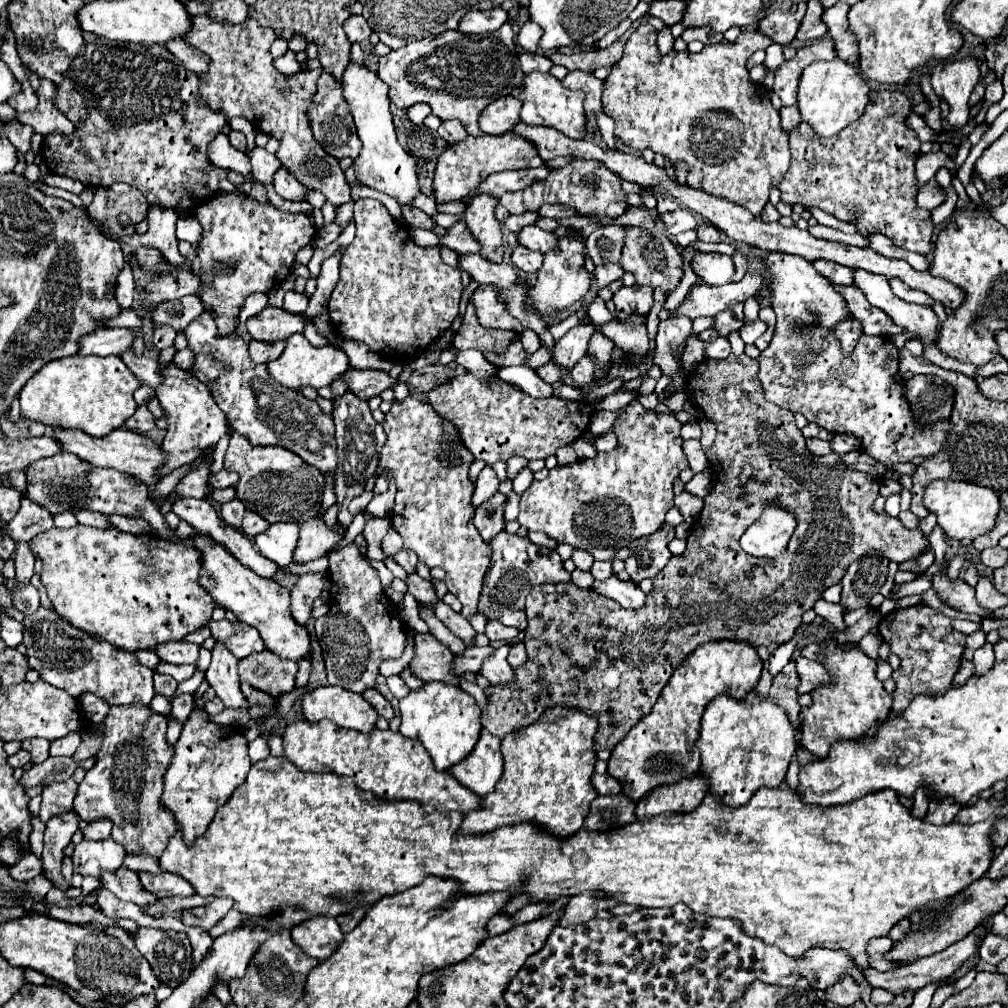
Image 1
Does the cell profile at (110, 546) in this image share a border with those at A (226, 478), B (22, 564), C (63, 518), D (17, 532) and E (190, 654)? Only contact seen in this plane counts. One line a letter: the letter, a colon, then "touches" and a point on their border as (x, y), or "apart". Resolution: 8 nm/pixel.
A: apart
B: touches (32, 550)
C: touches (65, 527)
D: touches (41, 533)
E: touches (168, 641)

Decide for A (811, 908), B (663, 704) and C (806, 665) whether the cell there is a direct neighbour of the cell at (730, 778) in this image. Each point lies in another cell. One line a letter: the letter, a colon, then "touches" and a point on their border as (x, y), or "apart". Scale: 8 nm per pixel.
A: touches (744, 803)
B: touches (703, 714)
C: apart

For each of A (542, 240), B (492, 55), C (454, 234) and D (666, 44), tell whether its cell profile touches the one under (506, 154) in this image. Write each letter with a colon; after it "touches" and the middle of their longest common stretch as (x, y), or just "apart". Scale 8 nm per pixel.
A: apart
B: touches (475, 135)
C: apart
D: apart

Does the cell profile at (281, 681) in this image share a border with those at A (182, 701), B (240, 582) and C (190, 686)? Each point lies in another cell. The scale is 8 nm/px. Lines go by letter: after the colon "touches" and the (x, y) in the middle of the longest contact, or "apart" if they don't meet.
A: apart
B: touches (281, 656)
C: apart

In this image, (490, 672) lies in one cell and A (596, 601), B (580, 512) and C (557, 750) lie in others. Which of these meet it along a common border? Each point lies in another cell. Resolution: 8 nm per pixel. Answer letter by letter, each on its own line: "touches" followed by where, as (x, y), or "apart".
A: touches (507, 685)
B: apart
C: apart

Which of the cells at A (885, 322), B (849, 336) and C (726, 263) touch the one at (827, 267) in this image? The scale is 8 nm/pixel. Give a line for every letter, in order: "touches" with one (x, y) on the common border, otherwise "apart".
A: touches (843, 285)
B: apart
C: apart

